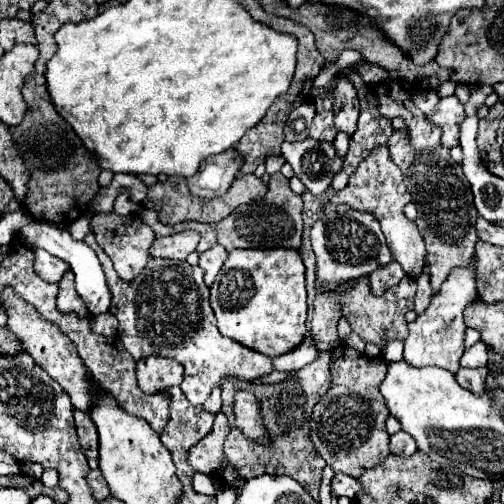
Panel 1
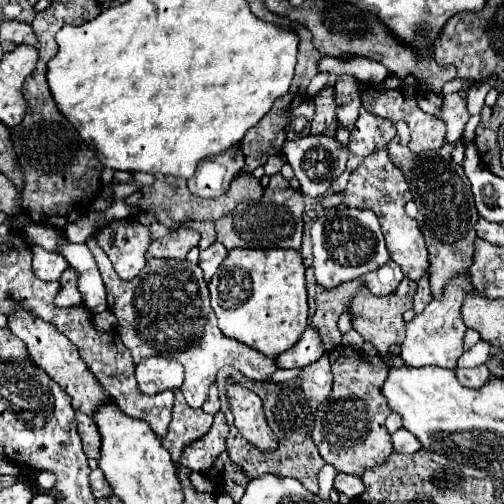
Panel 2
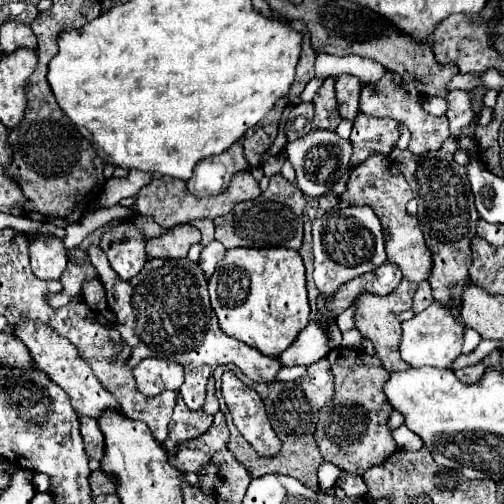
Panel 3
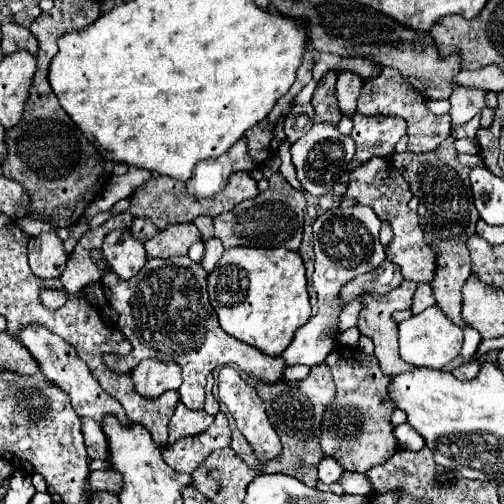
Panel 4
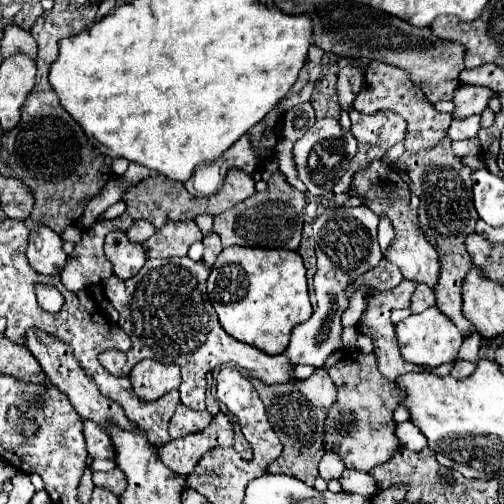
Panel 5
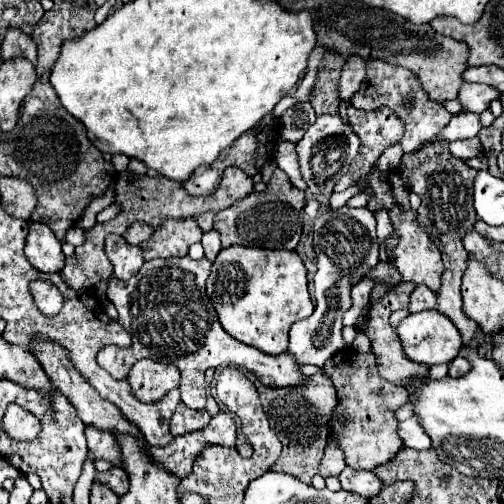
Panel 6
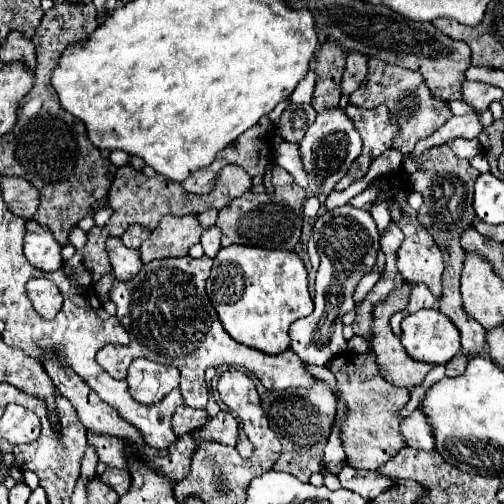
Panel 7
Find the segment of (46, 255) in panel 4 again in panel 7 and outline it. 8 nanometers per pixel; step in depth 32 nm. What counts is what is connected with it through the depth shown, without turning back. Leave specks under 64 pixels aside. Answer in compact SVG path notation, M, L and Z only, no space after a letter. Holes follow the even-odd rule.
M28 220L28 232L24 238L24 254L32 266L44 272L54 272L64 266L60 244L54 240L50 228L44 228L42 224Z

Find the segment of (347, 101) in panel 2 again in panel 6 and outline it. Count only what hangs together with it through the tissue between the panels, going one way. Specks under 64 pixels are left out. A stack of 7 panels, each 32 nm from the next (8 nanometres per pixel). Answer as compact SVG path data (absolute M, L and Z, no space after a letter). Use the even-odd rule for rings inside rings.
M358 56L348 58L346 66L342 68L342 76L338 80L338 92L340 92L340 100L350 104L352 96L360 90L360 84L366 76L366 62Z

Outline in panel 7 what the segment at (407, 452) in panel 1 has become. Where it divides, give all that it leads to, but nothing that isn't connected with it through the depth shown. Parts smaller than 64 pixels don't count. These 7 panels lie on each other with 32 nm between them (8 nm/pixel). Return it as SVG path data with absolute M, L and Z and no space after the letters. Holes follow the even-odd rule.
M414 410L414 414L400 424L400 434L406 440L406 446L416 448L416 450L434 450L434 438L432 430L424 420L424 414Z

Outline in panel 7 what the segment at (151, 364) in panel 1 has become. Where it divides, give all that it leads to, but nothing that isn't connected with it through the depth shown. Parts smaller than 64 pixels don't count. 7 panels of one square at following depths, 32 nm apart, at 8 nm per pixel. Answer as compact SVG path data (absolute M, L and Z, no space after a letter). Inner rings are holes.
M138 358L128 368L130 394L140 404L156 404L160 402L170 390L178 388L180 374L176 366L158 364L146 358Z

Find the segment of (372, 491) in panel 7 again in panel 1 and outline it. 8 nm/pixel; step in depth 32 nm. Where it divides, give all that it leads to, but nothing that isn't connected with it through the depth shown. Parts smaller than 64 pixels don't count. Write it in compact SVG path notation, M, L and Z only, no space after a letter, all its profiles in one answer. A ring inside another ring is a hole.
M336 474L330 482L330 488L334 496L356 496L356 492L360 492L360 482L352 476Z

